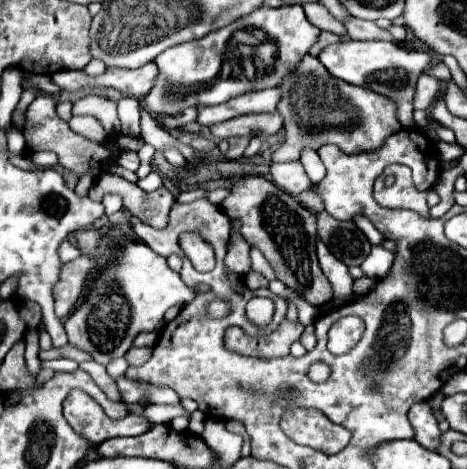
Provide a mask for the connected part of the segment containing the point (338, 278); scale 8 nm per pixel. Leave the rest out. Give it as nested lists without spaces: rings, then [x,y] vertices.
[[[317,237],[317,257],[319,257],[319,265],[325,273],[325,277],[329,279],[331,287],[333,287],[333,299],[345,299],[349,297],[351,285],[353,285],[353,277],[347,271],[347,265],[339,263],[339,259],[335,259],[331,255],[331,251],[325,247],[325,243]]]

